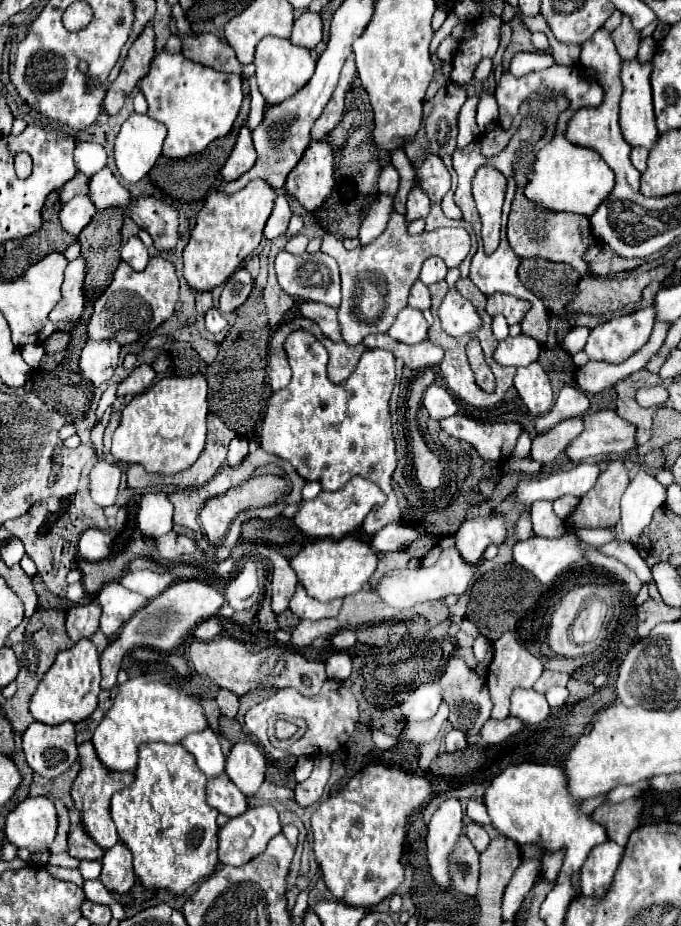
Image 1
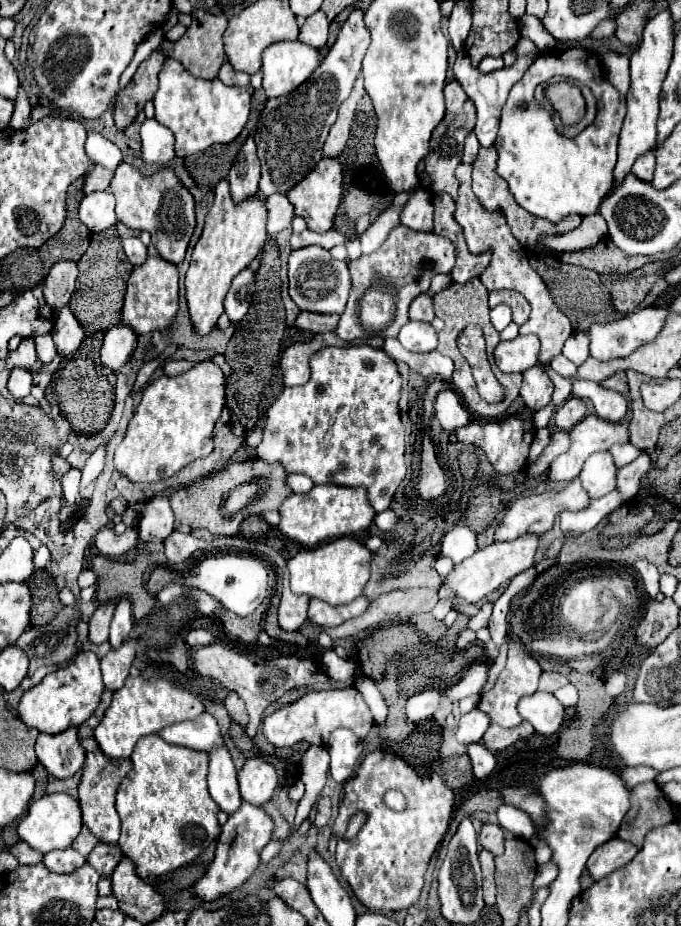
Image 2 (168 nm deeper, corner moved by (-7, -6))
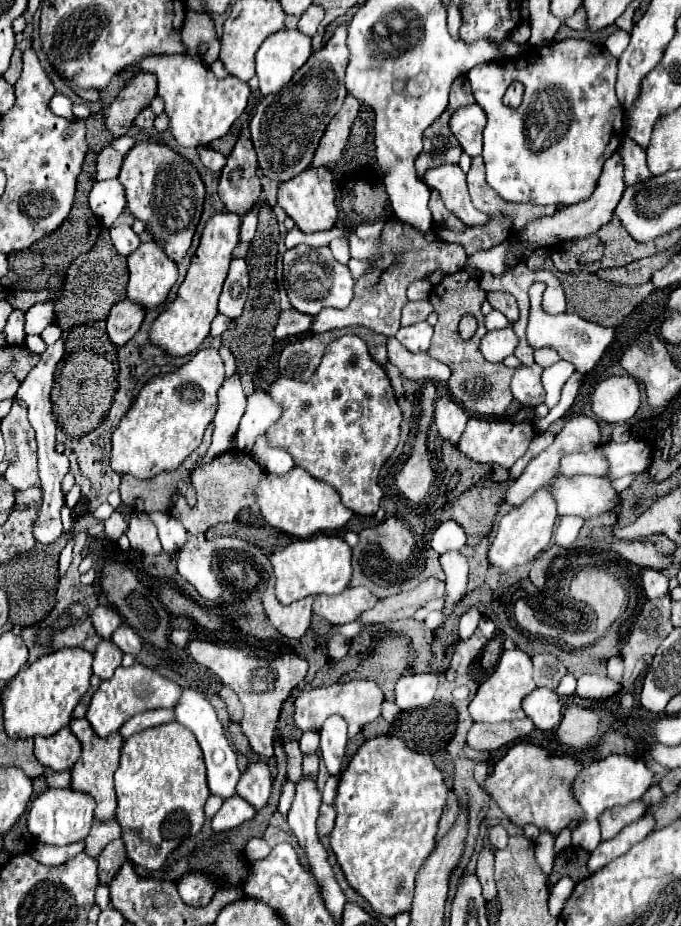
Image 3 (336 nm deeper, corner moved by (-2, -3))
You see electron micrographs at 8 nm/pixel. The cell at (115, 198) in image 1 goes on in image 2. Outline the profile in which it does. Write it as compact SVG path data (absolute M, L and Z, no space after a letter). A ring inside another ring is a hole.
M121 163L109 189L117 199L117 217L121 223L131 229L149 231L151 243L163 259L171 263L181 263L185 259L185 251L195 229L195 199L181 185L171 167L163 167L153 175L143 175L133 165Z

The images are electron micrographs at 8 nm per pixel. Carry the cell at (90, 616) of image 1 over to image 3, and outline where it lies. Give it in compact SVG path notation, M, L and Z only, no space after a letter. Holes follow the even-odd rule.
M96 606L96 610L92 612L94 630L104 640L110 638L110 632L114 632L114 628L118 628L120 622L122 622L122 616L112 606Z

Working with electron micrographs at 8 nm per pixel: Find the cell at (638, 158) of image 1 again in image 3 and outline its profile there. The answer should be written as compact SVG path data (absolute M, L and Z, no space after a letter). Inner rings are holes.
M624 138L618 152L624 160L624 182L626 184L638 184L638 182L652 178L652 172L646 166L646 152L634 140Z

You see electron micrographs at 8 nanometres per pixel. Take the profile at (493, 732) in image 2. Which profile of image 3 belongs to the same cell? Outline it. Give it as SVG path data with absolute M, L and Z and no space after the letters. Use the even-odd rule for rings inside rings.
M530 718L500 722L500 724L486 724L476 722L468 732L468 744L474 750L498 750L500 746L524 738L534 728Z

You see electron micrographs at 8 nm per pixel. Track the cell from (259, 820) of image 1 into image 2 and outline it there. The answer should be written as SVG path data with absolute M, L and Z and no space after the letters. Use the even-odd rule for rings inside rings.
M243 803L239 811L235 811L235 815L229 815L227 823L221 825L215 861L211 863L209 871L191 887L193 897L203 899L203 901L215 901L223 895L229 895L237 887L241 887L257 869L259 853L271 841L271 833L273 833L271 817L261 807Z

